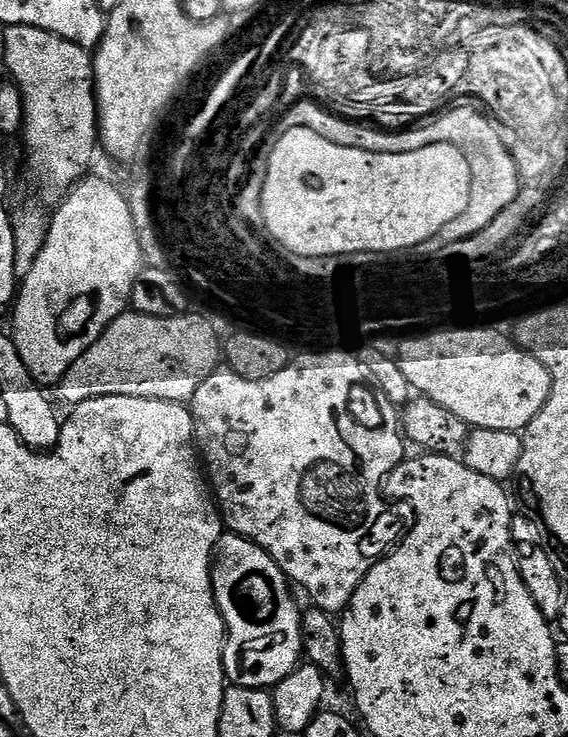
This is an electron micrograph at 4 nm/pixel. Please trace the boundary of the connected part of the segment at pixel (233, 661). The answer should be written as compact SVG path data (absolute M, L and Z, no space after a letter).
M221 535L212 557L212 593L224 616L224 674L229 685L271 690L278 682L282 682L282 678L300 667L304 656L302 608L296 605L291 591L293 589L288 577L266 550L262 550L253 540L247 540L244 536Z

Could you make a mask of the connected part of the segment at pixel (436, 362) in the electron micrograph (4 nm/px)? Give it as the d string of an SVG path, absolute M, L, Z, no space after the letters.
M461 326L443 330L436 339L408 344L403 353L402 371L419 395L438 402L450 414L458 414L469 429L506 430L523 433L528 423L546 406L552 396L552 379L546 366L531 352L522 353L508 348L500 339L500 330L492 326Z

